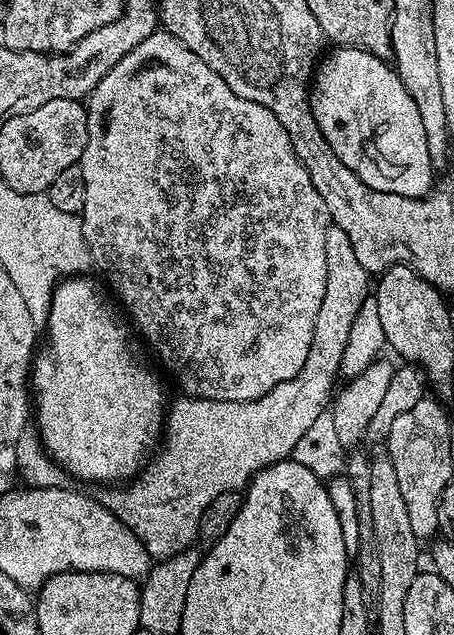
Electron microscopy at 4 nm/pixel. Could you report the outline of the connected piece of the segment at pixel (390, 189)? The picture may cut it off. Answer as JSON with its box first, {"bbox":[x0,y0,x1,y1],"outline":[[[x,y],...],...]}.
{"bbox":[309,47,433,199],"outline":[[[335,47],[332,52],[332,55],[329,56],[328,59],[326,56],[326,58],[316,66],[309,88],[311,112],[317,121],[317,125],[321,129],[321,133],[325,137],[325,141],[329,141],[329,149],[333,149],[333,153],[337,153],[339,160],[341,160],[353,174],[361,177],[361,181],[365,181],[365,185],[369,185],[381,193],[397,193],[401,197],[413,197],[414,199],[422,199],[423,196],[432,194],[431,174],[433,174],[433,168],[429,161],[429,145],[425,145],[425,128],[421,122],[421,113],[417,113],[417,105],[413,102],[413,97],[409,97],[409,92],[405,90],[405,85],[401,85],[401,77],[395,72],[394,66],[392,66],[388,60],[379,59],[373,53],[362,51],[361,49]]]}

